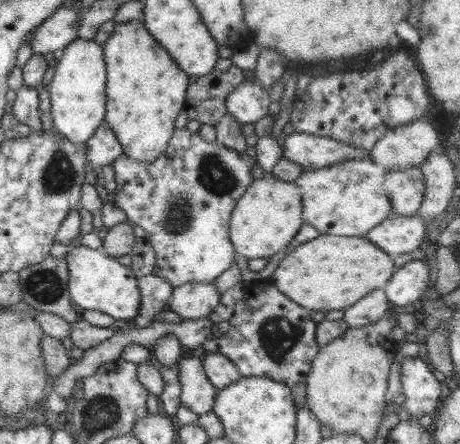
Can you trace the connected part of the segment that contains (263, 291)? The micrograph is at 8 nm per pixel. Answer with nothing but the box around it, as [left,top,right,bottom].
[202,281,319,387]

